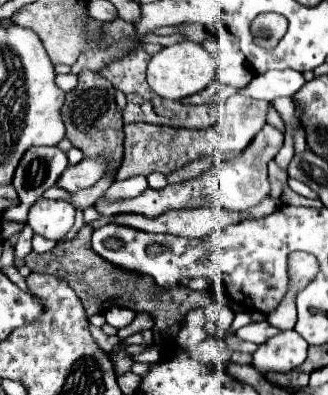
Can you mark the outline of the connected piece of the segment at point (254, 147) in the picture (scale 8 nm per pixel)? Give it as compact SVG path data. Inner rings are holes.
M266 124L254 140L248 144L248 148L232 160L226 162L216 162L204 178L196 178L196 182L182 182L182 184L172 184L166 186L164 190L152 190L146 188L140 196L120 200L120 202L100 202L96 210L104 216L114 216L114 214L142 214L142 216L160 216L162 212L168 210L182 210L182 208L200 208L200 206L224 206L228 210L248 210L256 206L262 198L268 196L270 184L268 184L268 162L278 154L278 150L284 144L284 134Z

